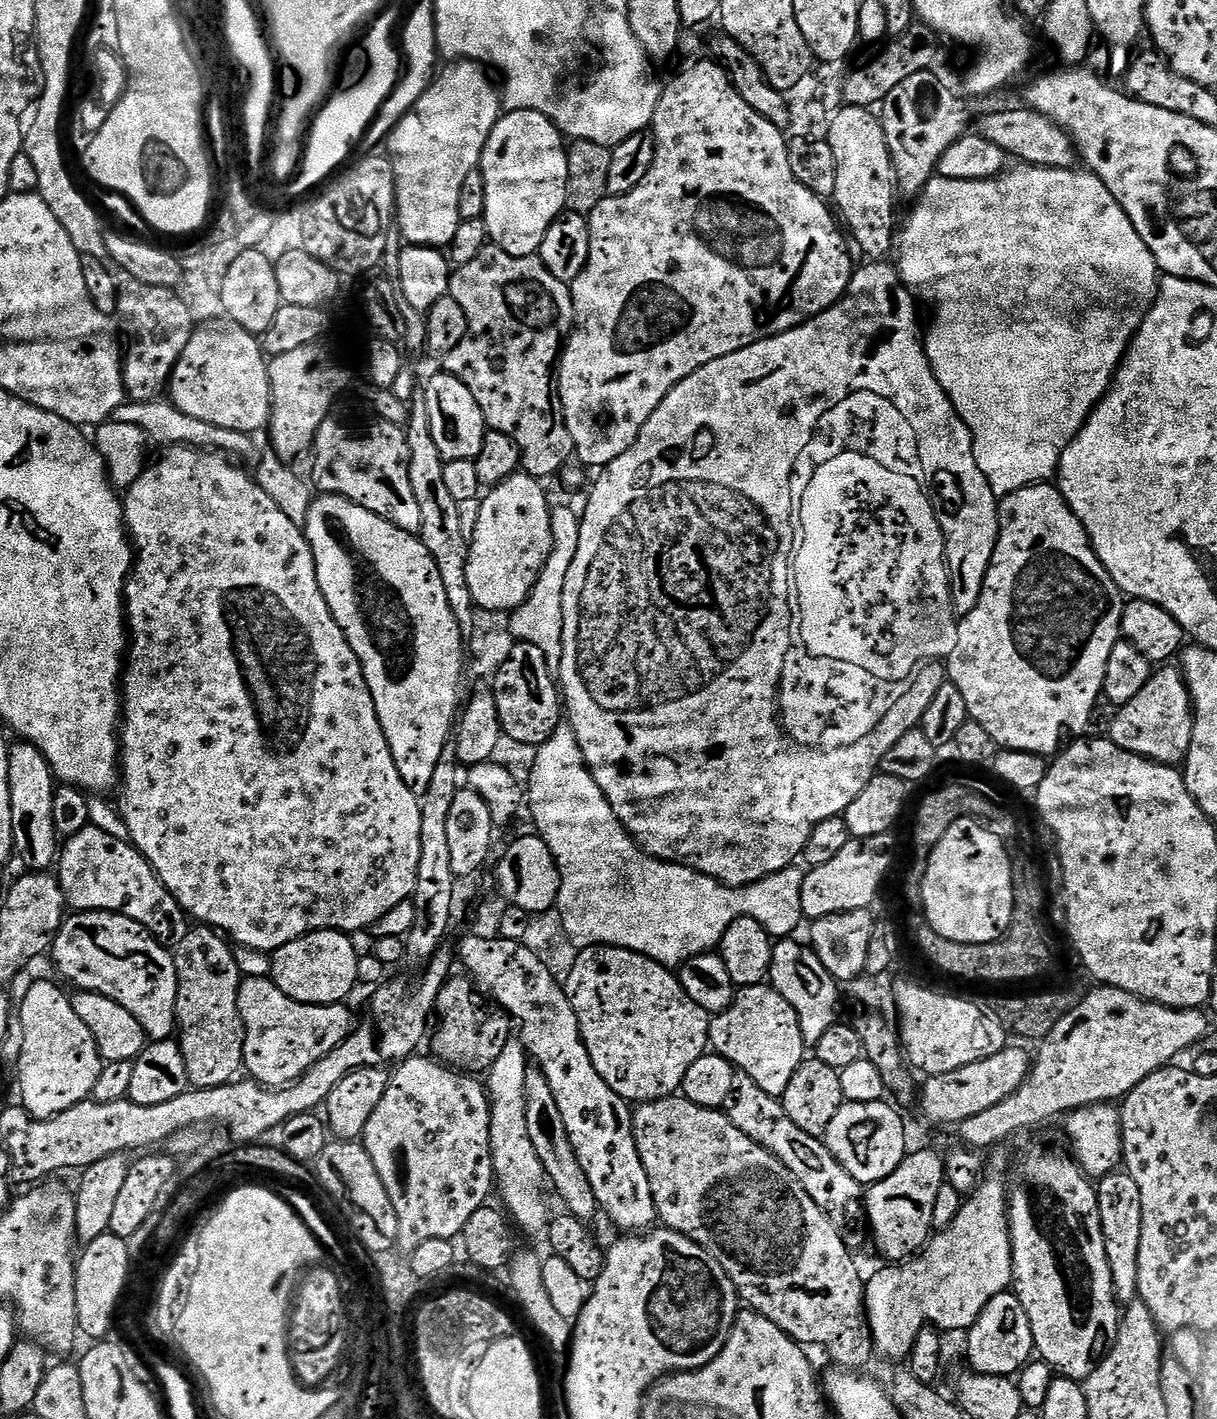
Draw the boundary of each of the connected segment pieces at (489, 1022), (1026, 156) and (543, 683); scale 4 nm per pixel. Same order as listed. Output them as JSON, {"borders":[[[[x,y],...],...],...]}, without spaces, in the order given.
{"borders":[[[[466,976],[449,977],[436,999],[436,1016],[440,1018],[438,1030],[431,1033],[431,1055],[449,1067],[466,1074],[485,1073],[512,1038],[509,1017],[478,993],[475,983]]],[[[1004,108],[1001,112],[988,112],[977,119],[974,124],[975,135],[994,142],[1009,157],[1017,156],[1017,161],[1025,164],[1037,164],[1043,168],[1071,168],[1077,163],[1078,153],[1072,137],[1058,127],[1050,116],[1044,116],[1034,109]]],[[[516,642],[510,658],[503,662],[498,674],[490,681],[494,702],[498,702],[501,733],[517,742],[539,746],[562,726],[562,692],[557,677],[546,666],[546,657],[538,646]]]]}

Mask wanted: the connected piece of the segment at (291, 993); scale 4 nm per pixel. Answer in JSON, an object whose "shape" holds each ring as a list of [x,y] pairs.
{"shape":[[[312,932],[308,936],[298,938],[286,946],[277,948],[271,953],[271,973],[270,979],[286,994],[291,1000],[297,1000],[303,1004],[338,1004],[347,1001],[348,995],[352,992],[352,987],[357,987],[356,971],[360,956],[356,948],[352,945],[353,937],[343,932]]]}

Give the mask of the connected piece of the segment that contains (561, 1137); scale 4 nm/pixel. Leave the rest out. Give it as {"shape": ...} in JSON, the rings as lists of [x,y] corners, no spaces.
{"shape":[[[535,1066],[529,1067],[526,1074],[526,1134],[530,1142],[534,1142],[534,1151],[538,1153],[538,1162],[542,1162],[547,1183],[556,1187],[561,1202],[568,1207],[565,1208],[567,1215],[575,1216],[581,1222],[588,1222],[592,1215],[597,1215],[598,1205],[590,1178],[586,1178],[586,1170],[582,1170],[582,1162],[578,1162],[578,1154],[574,1154],[570,1134],[566,1134],[566,1122],[562,1122],[558,1102],[554,1102],[554,1090],[550,1090],[550,1082],[546,1082],[542,1070]]]}

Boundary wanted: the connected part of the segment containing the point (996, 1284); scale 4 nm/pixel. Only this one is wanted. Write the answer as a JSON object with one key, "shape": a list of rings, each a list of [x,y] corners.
{"shape":[[[996,1156],[990,1160],[991,1171],[981,1179],[980,1185],[961,1203],[958,1214],[950,1226],[939,1229],[929,1239],[926,1247],[919,1254],[911,1257],[899,1266],[884,1266],[881,1272],[867,1277],[864,1285],[864,1314],[866,1328],[875,1351],[880,1352],[892,1362],[900,1362],[908,1358],[912,1352],[915,1339],[920,1329],[935,1326],[948,1332],[960,1332],[975,1326],[976,1319],[986,1310],[987,1303],[996,1295],[1009,1291],[1012,1282],[1012,1239],[1008,1233],[1008,1193],[1009,1185],[1005,1171],[1006,1160]]]}

